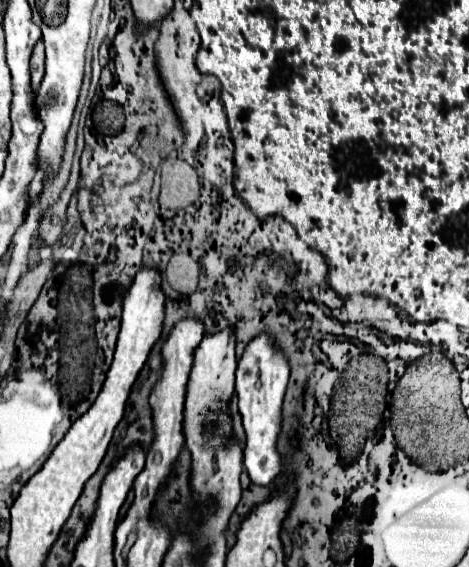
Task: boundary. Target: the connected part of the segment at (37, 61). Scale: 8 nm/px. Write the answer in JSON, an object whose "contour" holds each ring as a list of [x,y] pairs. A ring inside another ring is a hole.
{"contour":[[[39,40],[33,48],[33,56],[31,56],[31,86],[33,90],[39,88],[41,80],[43,80],[43,62],[45,62],[45,54],[43,54],[43,42]]]}

